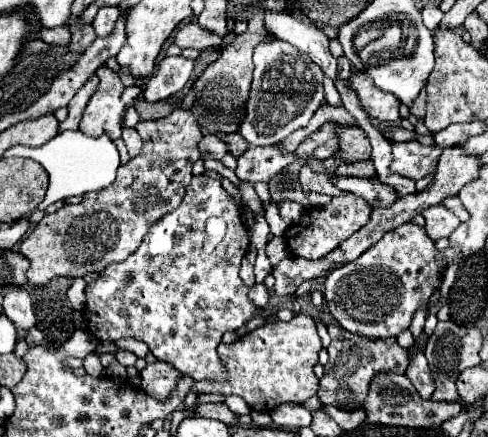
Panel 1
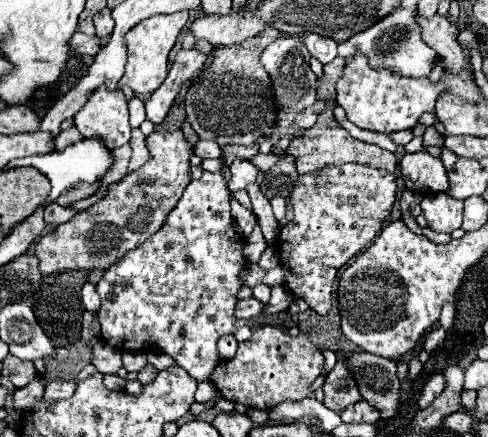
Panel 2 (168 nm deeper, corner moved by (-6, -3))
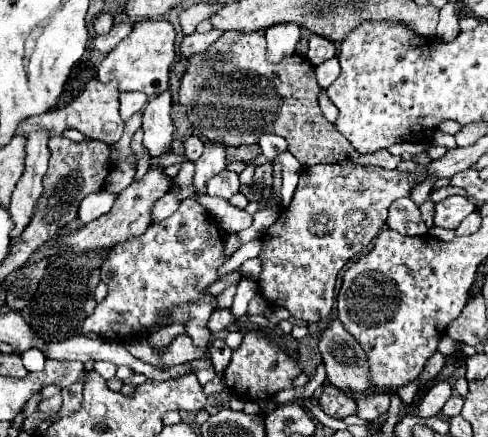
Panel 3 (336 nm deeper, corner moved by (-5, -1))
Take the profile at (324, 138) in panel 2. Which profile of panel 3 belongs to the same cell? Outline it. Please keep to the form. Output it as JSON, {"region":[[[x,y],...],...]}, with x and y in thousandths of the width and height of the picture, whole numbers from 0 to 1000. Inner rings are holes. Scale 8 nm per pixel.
{"region":[[[461,73],[416,124],[395,124],[383,137],[367,197],[367,233],[383,243],[387,279],[404,307],[461,334],[527,330],[539,307],[568,307],[588,320],[592,348],[617,380],[682,375],[703,366],[768,375],[793,389],[818,380],[822,357],[805,357],[793,343],[740,357],[711,316],[666,275],[650,238],[658,197],[650,192],[645,156],[629,133],[605,124],[584,142],[559,146],[543,124],[543,73]]]}

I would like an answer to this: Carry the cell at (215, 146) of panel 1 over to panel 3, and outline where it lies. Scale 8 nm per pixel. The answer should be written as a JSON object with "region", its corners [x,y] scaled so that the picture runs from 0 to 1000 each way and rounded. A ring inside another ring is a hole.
{"region":[[[387,311],[375,330],[379,330],[379,357],[383,357],[383,366],[400,371],[416,352],[416,325],[404,311]]]}

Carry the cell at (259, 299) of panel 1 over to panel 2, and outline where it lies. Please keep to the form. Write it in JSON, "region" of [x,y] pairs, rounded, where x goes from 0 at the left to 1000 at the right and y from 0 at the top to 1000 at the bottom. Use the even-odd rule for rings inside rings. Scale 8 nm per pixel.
{"region":[[[508,682],[508,686],[492,686],[484,696],[484,728],[520,728],[529,719],[537,719],[541,696],[525,682]]]}

